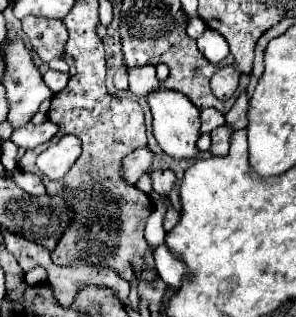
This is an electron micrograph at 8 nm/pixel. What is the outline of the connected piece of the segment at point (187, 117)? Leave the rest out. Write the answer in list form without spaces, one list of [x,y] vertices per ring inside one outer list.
[[[160,88],[146,96],[152,112],[152,134],[158,142],[158,146],[172,158],[192,158],[198,154],[196,140],[200,136],[200,110],[182,94],[176,90]]]

